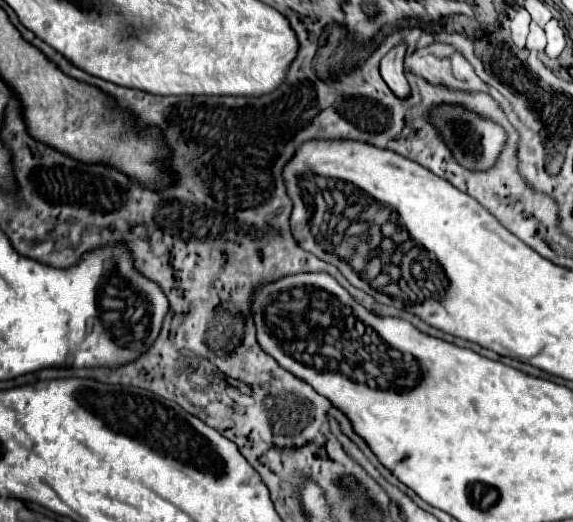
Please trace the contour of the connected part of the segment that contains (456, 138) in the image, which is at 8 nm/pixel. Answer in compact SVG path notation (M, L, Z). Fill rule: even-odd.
M443 106L439 110L433 112L433 122L439 126L443 138L447 138L447 146L451 146L451 150L455 150L455 158L459 158L459 162L463 162L463 166L471 168L471 170L487 170L487 166L493 166L503 142L505 142L505 132L501 126L483 120L463 108L457 106Z

